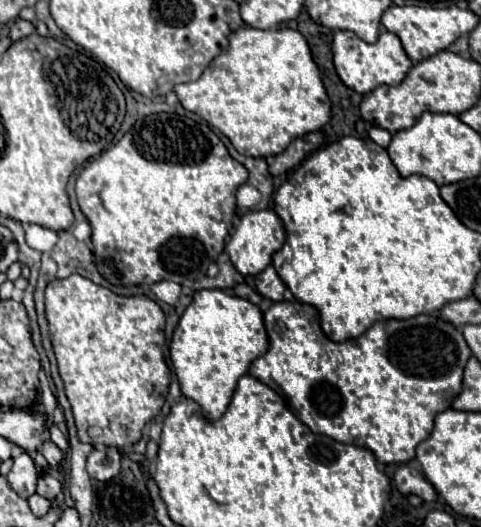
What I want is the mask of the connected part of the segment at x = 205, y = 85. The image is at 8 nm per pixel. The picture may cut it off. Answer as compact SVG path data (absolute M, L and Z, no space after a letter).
M241 27L229 33L229 47L221 51L207 71L197 81L175 85L175 93L179 103L187 109L203 117L209 125L217 127L233 147L247 157L271 157L297 139L311 131L321 129L331 115L331 103L327 99L319 69L311 57L309 45L299 31L293 29L251 29Z

